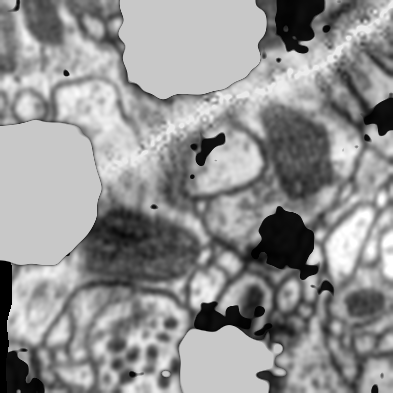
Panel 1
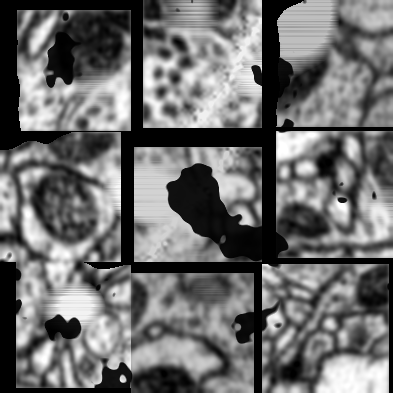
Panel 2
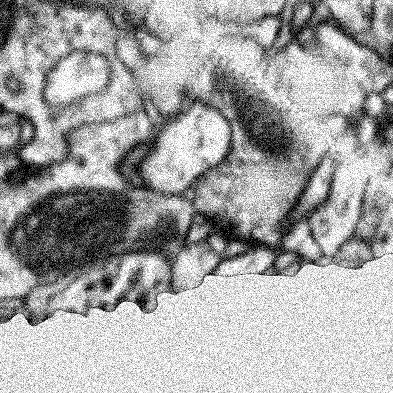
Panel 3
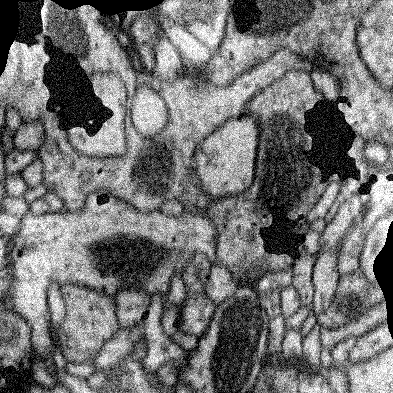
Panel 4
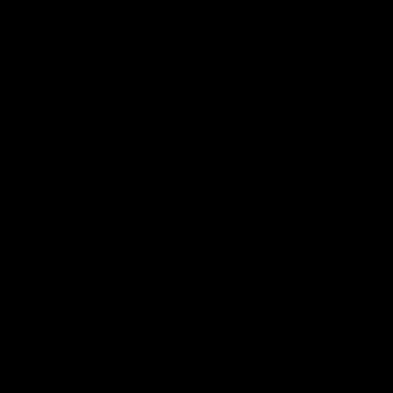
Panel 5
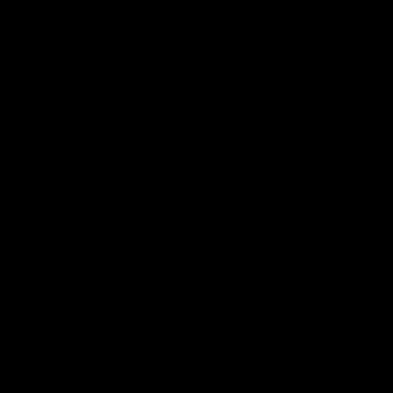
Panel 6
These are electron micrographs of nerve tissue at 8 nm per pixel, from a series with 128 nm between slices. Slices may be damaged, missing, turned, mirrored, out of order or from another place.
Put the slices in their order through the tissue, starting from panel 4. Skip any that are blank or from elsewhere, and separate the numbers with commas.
4, 1, 3, 2

